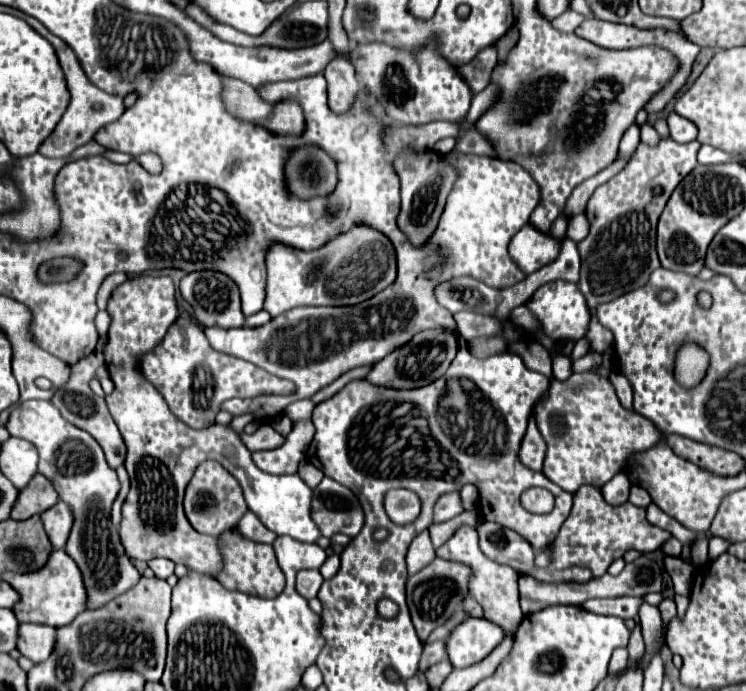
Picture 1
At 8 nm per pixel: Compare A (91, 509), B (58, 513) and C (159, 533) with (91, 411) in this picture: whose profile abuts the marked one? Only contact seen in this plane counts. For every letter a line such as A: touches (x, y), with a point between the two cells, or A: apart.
A: touches (84, 430)
B: apart
C: touches (118, 428)

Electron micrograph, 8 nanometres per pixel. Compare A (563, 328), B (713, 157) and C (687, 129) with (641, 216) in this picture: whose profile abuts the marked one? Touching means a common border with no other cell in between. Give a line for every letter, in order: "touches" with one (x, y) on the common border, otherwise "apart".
A: touches (587, 307)
B: touches (696, 154)
C: touches (681, 143)

